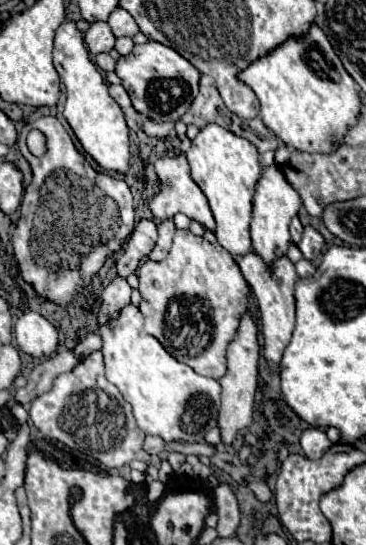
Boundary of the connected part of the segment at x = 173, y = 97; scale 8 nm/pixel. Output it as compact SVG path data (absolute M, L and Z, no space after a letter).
M148 40L144 44L136 44L128 56L120 56L116 60L114 72L122 80L122 86L128 90L130 102L136 108L136 112L148 116L154 122L180 120L198 94L200 72L176 50L160 42Z

